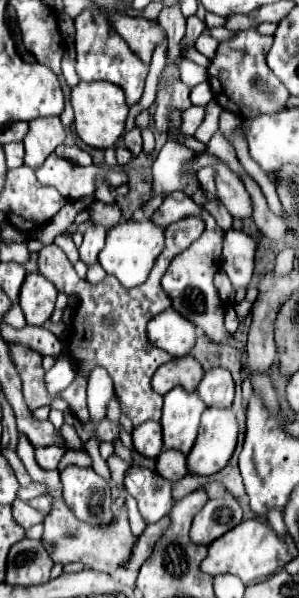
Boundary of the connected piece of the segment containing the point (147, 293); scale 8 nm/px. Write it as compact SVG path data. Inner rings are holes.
M187 217L187 219L181 219L177 223L171 223L165 229L165 251L157 257L155 267L151 269L147 281L139 287L133 287L133 289L121 287L121 283L117 283L117 279L115 279L115 287L105 285L105 283L99 283L99 285L93 287L87 281L81 281L77 277L77 273L75 273L73 265L69 263L67 255L57 245L49 245L49 247L39 251L39 273L45 275L51 283L55 283L55 287L59 291L77 293L81 297L81 303L75 309L75 317L73 317L73 323L71 323L69 329L73 333L83 333L83 339L79 335L75 335L73 347L71 347L73 349L71 351L72 358L81 368L82 373L77 373L75 381L61 393L61 397L67 399L71 413L82 423L89 420L86 386L87 377L95 365L101 365L109 371L109 375L115 383L115 395L121 403L121 409L123 409L123 413L129 413L131 421L143 423L143 421L149 421L149 419L155 419L155 421L161 419L163 397L153 391L151 377L157 371L157 367L171 361L173 355L169 355L167 351L161 351L159 347L151 345L151 341L147 339L147 321L153 315L157 315L159 311L165 311L165 309L171 307L171 301L169 301L169 297L165 295L165 291L161 287L161 277L167 271L171 259L177 253L185 251L195 239L201 237L203 227L205 227L205 223L197 217ZM105 311L107 311L107 317L117 319L113 329L103 327ZM89 331L91 331L91 335L89 335ZM95 331L97 333L101 331L101 335L97 335Z

